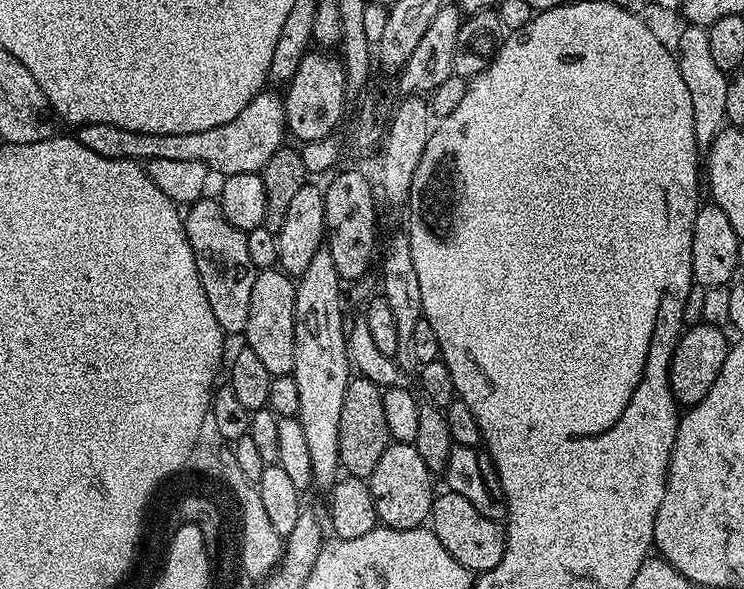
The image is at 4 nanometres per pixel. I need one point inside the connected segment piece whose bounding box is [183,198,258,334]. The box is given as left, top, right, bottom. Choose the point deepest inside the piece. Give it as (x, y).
(220, 252)

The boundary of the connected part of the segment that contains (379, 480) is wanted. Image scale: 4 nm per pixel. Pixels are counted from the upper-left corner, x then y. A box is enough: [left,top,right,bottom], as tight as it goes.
[366,443,434,530]

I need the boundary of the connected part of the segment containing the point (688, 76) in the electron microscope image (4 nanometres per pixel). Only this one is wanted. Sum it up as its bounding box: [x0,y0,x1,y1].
[674,25,728,150]

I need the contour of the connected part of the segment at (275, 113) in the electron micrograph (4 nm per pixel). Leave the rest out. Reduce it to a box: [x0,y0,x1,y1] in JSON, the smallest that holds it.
[76,90,287,177]

